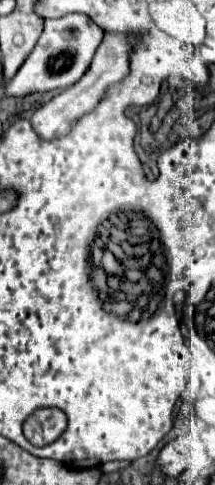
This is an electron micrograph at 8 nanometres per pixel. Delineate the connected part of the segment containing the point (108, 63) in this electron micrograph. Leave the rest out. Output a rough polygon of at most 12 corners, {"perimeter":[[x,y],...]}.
{"perimeter":[[105,33],[89,71],[31,117],[43,139],[69,133],[127,75],[131,41]]}

